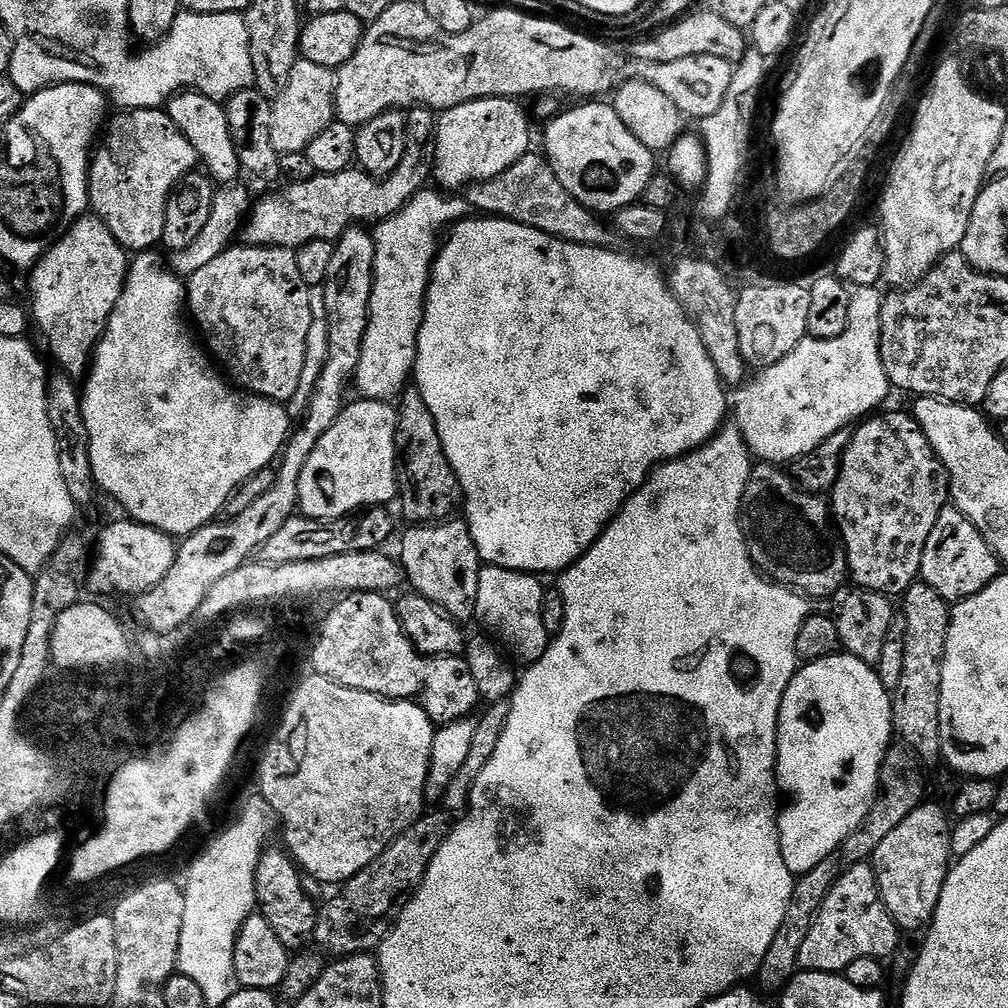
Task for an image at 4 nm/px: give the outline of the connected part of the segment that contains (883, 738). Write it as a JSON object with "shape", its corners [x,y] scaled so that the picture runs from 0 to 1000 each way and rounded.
{"shape":[[[840,649],[820,651],[814,655],[807,655],[799,658],[791,666],[790,670],[786,672],[784,681],[780,681],[780,688],[776,692],[776,700],[772,708],[770,777],[773,785],[780,791],[780,797],[774,804],[774,838],[776,839],[776,851],[780,851],[780,859],[784,862],[787,869],[791,871],[799,869],[801,865],[808,863],[808,859],[812,859],[812,855],[815,855],[815,851],[823,851],[823,847],[827,847],[827,843],[831,843],[831,839],[835,839],[835,835],[839,835],[839,831],[843,831],[843,827],[847,827],[847,823],[851,823],[851,819],[855,819],[859,808],[863,808],[863,804],[867,800],[870,790],[873,788],[873,765],[877,759],[877,753],[879,752],[881,743],[887,734],[885,691],[886,688],[883,684],[875,681],[875,677],[871,673],[871,669],[866,660],[855,657],[851,653]]]}

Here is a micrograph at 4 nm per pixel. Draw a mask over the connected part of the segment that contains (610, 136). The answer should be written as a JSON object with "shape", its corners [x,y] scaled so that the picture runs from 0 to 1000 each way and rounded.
{"shape":[[[579,101],[576,107],[557,110],[543,120],[539,150],[548,163],[554,181],[592,212],[610,212],[632,201],[642,188],[642,183],[653,171],[652,156],[613,117],[606,102]]]}

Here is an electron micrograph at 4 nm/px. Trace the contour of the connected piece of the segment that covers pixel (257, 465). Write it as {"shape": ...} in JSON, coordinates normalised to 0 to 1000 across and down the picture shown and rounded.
{"shape":[[[155,248],[140,250],[130,259],[127,279],[123,281],[121,292],[113,304],[110,315],[107,316],[107,326],[95,342],[89,368],[82,378],[84,381],[81,381],[81,411],[85,415],[85,427],[89,431],[89,462],[93,466],[96,481],[102,487],[104,484],[135,519],[166,528],[172,534],[182,534],[211,519],[221,509],[223,500],[234,485],[250,471],[267,463],[279,451],[288,432],[288,410],[281,400],[235,387],[221,372],[218,374],[214,370],[215,362],[208,356],[207,350],[201,344],[198,346],[193,335],[187,330],[184,279],[169,269],[164,255],[162,258],[157,251]]]}

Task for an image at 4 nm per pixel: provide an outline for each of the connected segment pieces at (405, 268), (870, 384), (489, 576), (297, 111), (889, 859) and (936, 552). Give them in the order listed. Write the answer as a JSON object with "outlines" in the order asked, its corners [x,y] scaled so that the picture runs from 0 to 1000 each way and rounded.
{"outlines":[[[[422,185],[407,196],[407,200],[403,200],[403,204],[399,204],[399,208],[395,208],[395,212],[372,223],[371,284],[367,292],[363,335],[359,339],[359,355],[351,378],[352,384],[357,384],[358,394],[385,399],[402,388],[413,364],[415,331],[421,318],[421,297],[438,235],[445,224],[465,217],[469,210],[459,193]]],[[[868,285],[845,286],[843,319],[841,326],[831,331],[831,335],[822,337],[799,335],[796,339],[792,339],[792,343],[788,343],[788,347],[784,347],[784,351],[780,351],[780,355],[751,368],[749,370],[751,373],[747,377],[745,374],[733,382],[731,389],[734,390],[728,393],[728,419],[738,432],[742,447],[751,457],[771,462],[781,461],[810,447],[815,438],[819,438],[819,435],[823,435],[831,427],[848,422],[854,415],[868,410],[874,404],[872,401],[880,395],[881,389],[883,390],[883,382],[879,367],[875,363],[873,350],[875,294],[869,289]]],[[[477,563],[474,573],[474,597],[471,614],[477,615],[483,626],[505,648],[509,647],[520,661],[531,659],[542,649],[546,630],[539,621],[539,593],[541,580],[536,580],[531,570],[526,567],[511,567],[505,563]]],[[[301,58],[295,60],[292,69],[288,69],[284,89],[280,89],[270,105],[268,137],[272,140],[272,149],[280,153],[301,151],[308,145],[308,141],[312,141],[313,134],[317,133],[332,119],[333,71],[323,65],[315,65],[315,62]]],[[[918,796],[888,821],[871,838],[863,854],[869,865],[869,874],[875,895],[887,911],[894,926],[920,922],[931,903],[931,891],[935,891],[935,879],[945,856],[944,819],[941,807],[929,798]]],[[[941,502],[931,510],[923,534],[919,534],[919,546],[915,550],[913,575],[927,581],[931,589],[941,597],[951,597],[973,587],[986,577],[994,567],[994,557],[980,541],[978,534],[954,511],[947,502]]]]}

